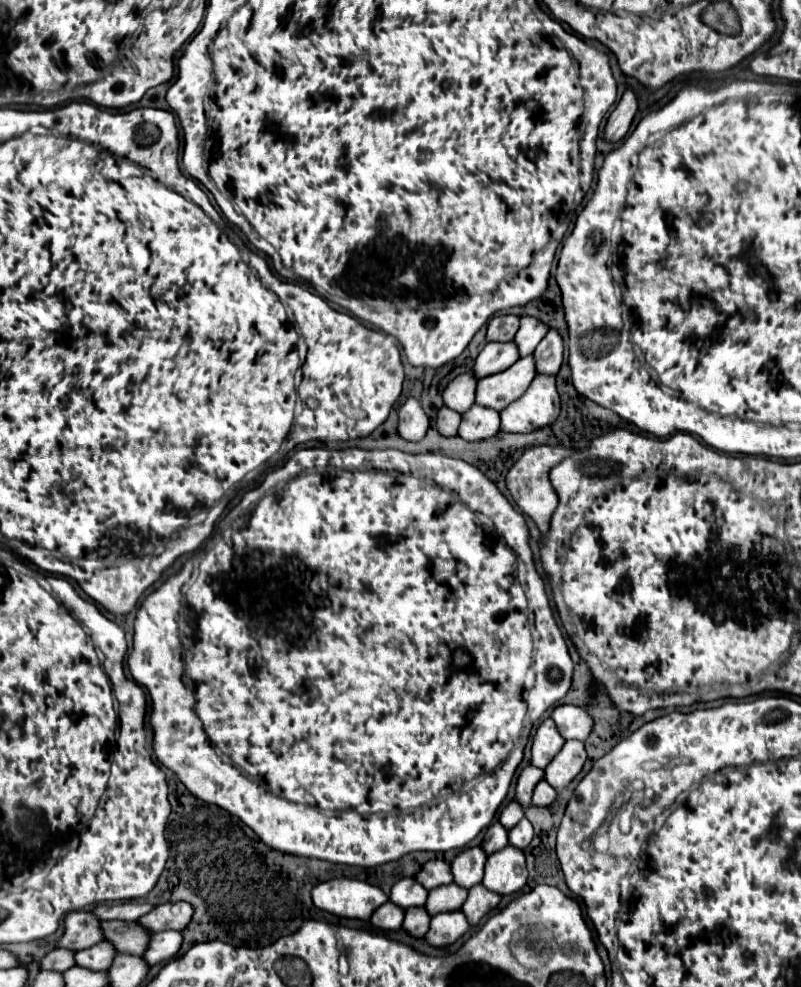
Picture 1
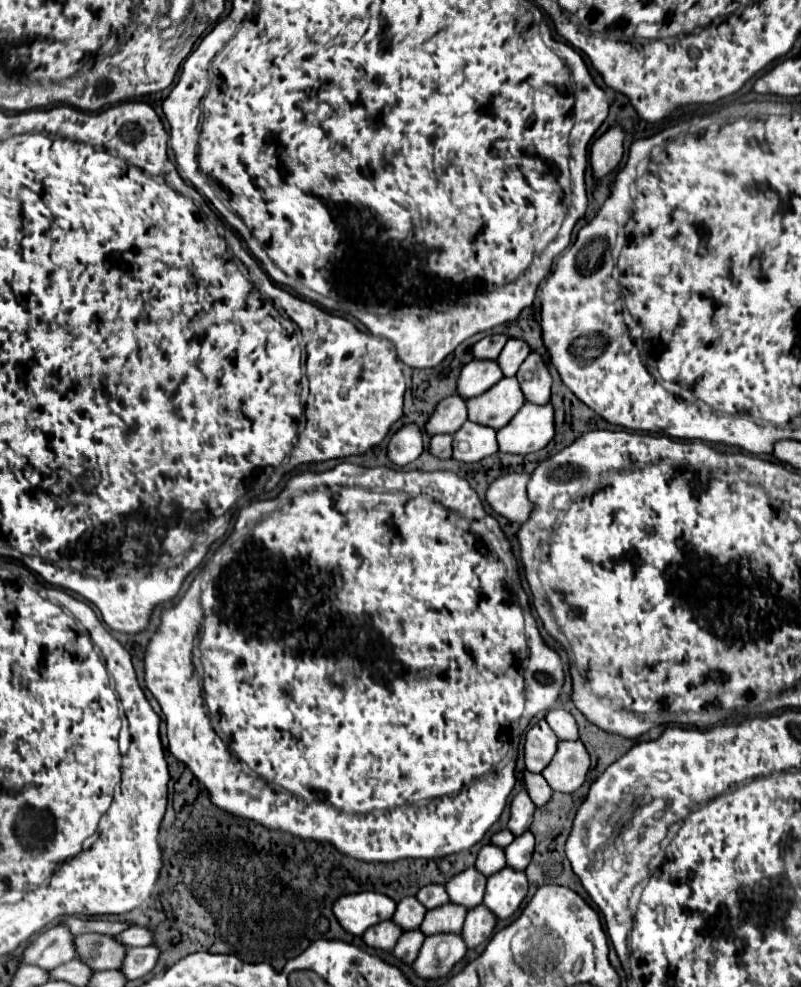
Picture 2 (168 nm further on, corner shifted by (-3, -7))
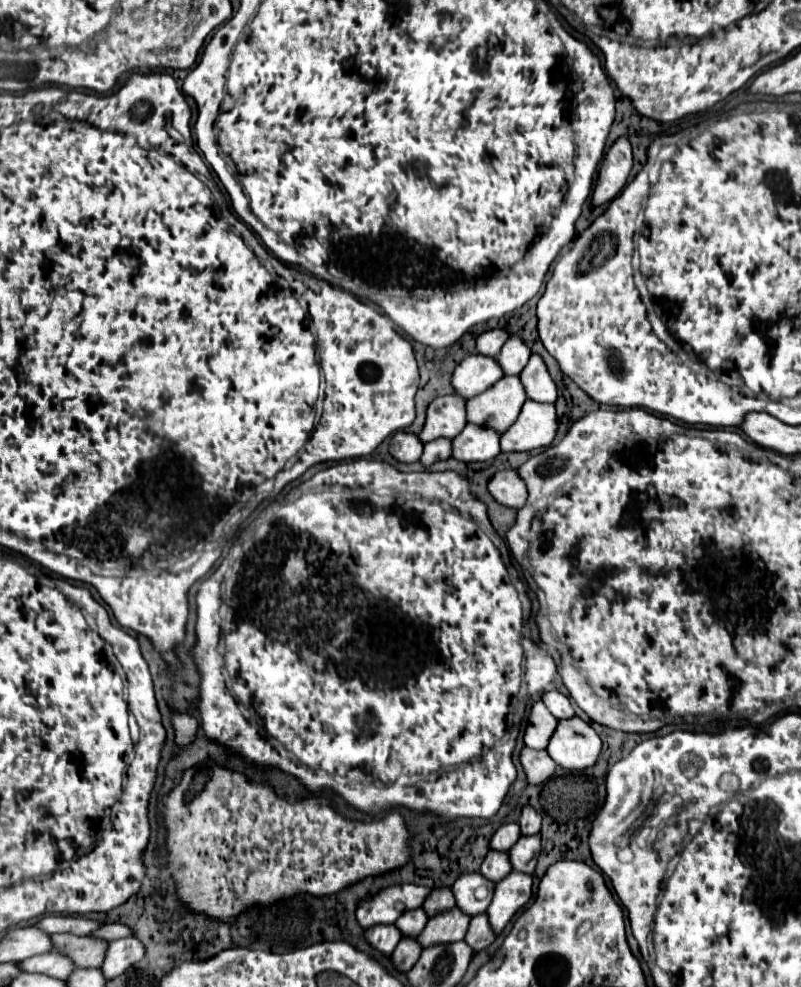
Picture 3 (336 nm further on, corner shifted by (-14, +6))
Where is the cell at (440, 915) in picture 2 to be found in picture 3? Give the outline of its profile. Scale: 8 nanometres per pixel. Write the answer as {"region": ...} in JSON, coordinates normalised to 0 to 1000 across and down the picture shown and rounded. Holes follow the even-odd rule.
{"region":[[[564,919],[554,925],[544,925],[529,939],[527,947],[522,949],[527,959],[542,957],[542,955],[567,955],[579,951],[587,935],[587,927],[577,927],[572,919]]]}

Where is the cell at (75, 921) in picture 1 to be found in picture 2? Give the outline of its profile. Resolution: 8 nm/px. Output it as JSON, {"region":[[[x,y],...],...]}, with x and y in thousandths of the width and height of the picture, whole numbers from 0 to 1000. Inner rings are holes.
{"region":[[[66,938],[51,944],[26,967],[24,977],[41,977],[54,983],[71,981],[74,977],[94,971],[94,960],[89,960],[89,944],[79,938]]]}

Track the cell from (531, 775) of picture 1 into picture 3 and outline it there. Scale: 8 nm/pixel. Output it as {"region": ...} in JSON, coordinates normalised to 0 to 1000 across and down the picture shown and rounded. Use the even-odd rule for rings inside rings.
{"region":[[[654,816],[652,826],[647,830],[647,836],[652,840],[652,846],[664,846],[672,844],[677,838],[677,826],[664,818],[664,816]]]}

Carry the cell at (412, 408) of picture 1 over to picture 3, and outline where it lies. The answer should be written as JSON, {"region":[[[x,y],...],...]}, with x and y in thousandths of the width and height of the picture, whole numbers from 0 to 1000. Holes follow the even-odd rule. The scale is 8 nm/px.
{"region":[[[497,437],[487,447],[487,459],[502,469],[522,467],[527,457],[529,457],[529,449],[524,447],[524,443],[519,439]]]}

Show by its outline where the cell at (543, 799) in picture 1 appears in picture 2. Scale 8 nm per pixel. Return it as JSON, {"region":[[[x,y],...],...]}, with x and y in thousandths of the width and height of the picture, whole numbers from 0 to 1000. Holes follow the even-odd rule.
{"region":[[[655,780],[653,790],[655,790],[655,800],[658,800],[658,804],[660,804],[660,809],[665,811],[668,817],[678,817],[688,809],[688,798],[678,790],[675,784],[665,784],[665,782]]]}

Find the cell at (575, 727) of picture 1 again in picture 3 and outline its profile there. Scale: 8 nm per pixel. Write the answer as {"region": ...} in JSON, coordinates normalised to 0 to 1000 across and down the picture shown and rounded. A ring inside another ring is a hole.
{"region":[[[684,700],[684,702],[679,702],[677,710],[679,710],[679,714],[684,716],[684,720],[687,720],[694,728],[712,728],[712,726],[719,724],[717,718],[714,718],[714,714],[712,714],[712,708],[709,708],[707,704],[697,702],[697,700]]]}

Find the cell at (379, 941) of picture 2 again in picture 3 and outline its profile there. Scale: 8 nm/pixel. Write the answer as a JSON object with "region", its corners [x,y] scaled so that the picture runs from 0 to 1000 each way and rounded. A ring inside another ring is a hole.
{"region":[[[472,937],[457,943],[457,951],[467,961],[477,964],[479,968],[487,968],[494,961],[502,947],[497,947],[497,941],[492,937]]]}

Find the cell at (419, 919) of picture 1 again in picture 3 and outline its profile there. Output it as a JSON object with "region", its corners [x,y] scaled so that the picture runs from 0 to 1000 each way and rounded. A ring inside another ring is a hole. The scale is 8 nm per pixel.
{"region":[[[502,951],[489,966],[489,974],[499,984],[512,984],[522,974],[527,961],[522,959],[522,951]]]}

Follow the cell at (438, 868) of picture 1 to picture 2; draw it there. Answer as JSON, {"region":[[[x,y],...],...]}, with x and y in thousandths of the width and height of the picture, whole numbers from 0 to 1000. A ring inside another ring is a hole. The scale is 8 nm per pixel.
{"region":[[[536,896],[536,898],[531,898],[531,900],[523,902],[521,912],[523,912],[533,922],[541,922],[541,920],[553,918],[556,914],[561,914],[561,908],[558,908],[558,904],[556,904],[556,898],[551,898],[551,896]]]}

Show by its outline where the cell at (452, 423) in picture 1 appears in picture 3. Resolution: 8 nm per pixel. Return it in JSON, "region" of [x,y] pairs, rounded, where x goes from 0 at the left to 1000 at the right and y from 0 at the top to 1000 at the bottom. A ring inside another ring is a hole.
{"region":[[[549,443],[549,445],[542,445],[542,447],[537,447],[537,449],[532,449],[529,451],[529,459],[527,459],[527,469],[532,471],[532,473],[537,473],[542,467],[547,467],[547,465],[559,465],[562,463],[562,445],[557,445],[557,443]]]}

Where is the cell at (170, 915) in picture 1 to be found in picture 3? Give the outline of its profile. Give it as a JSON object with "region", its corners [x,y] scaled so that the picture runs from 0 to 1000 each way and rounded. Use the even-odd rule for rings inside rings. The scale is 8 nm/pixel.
{"region":[[[132,935],[122,943],[117,943],[115,947],[125,949],[125,951],[132,951],[132,953],[142,953],[142,951],[162,949],[162,947],[167,947],[167,943],[162,943],[162,939],[157,939],[155,935]]]}

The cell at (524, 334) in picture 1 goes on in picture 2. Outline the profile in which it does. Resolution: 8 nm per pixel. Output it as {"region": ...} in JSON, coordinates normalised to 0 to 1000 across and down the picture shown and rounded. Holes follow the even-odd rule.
{"region":[[[643,342],[633,344],[630,353],[625,355],[625,359],[620,363],[620,369],[623,369],[625,377],[630,381],[643,381],[645,375],[648,375],[648,371],[653,369],[653,365],[660,361],[660,357],[663,355],[660,355],[660,349],[658,347],[643,344]]]}

